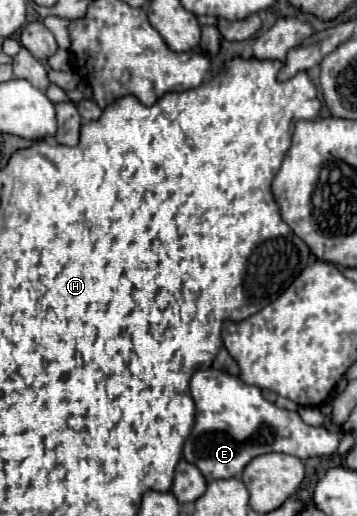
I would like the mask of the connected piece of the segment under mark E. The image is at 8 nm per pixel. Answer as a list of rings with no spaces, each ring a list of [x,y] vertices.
[[[215,368],[199,370],[193,374],[191,396],[197,412],[195,426],[183,446],[183,458],[197,466],[207,482],[237,476],[255,456],[267,452],[285,452],[307,460],[315,456],[331,456],[339,444],[335,430],[305,424],[297,412],[289,412],[267,402],[257,386],[249,386],[241,378],[229,376],[227,372]]]

